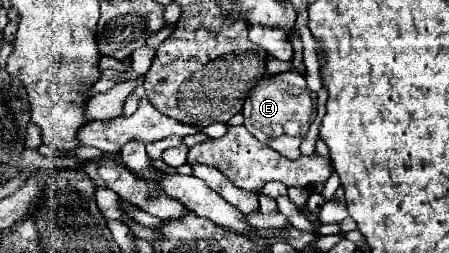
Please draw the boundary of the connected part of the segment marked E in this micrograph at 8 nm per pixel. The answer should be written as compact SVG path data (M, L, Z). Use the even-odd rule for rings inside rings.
M285 71L285 73L279 73L279 75L265 75L255 85L255 89L249 93L249 97L245 99L243 115L245 115L245 127L249 129L249 133L253 137L257 137L261 143L271 145L271 149L279 151L283 157L295 159L295 157L301 157L299 145L303 141L303 135L301 133L295 135L295 137L287 135L285 133L285 123L287 121L297 121L299 127L305 127L307 123L311 123L313 115L315 115L315 95L307 87L305 77L301 77L299 73ZM293 87L299 87L299 91L297 89L293 91Z

